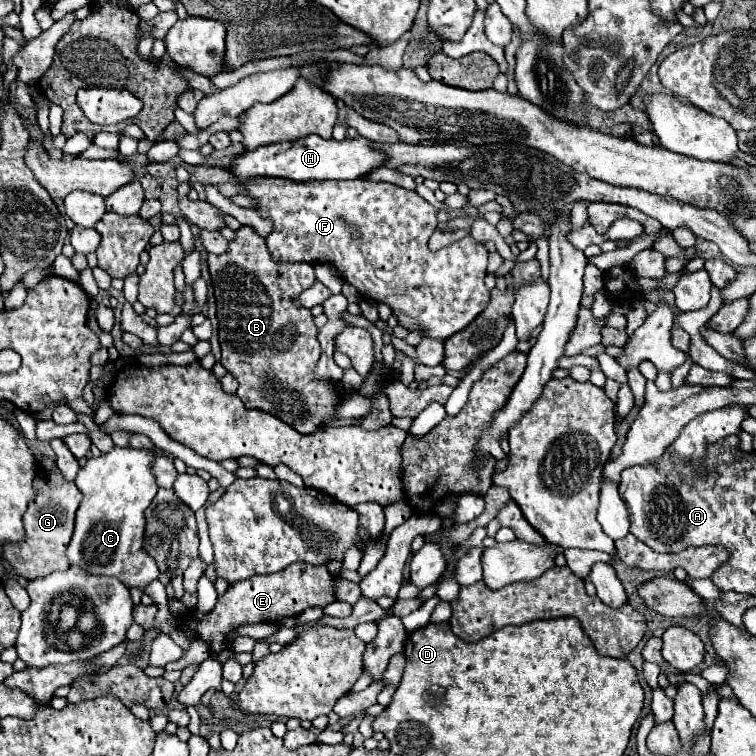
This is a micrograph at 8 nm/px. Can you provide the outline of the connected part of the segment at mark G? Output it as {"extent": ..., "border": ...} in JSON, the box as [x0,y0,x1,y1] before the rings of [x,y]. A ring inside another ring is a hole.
{"extent":[3,468,83,580],"border":[[[43,468],[37,470],[35,488],[39,492],[37,492],[35,500],[31,500],[31,504],[23,516],[27,540],[19,546],[15,546],[15,544],[3,546],[3,556],[7,558],[7,562],[17,570],[17,574],[21,574],[27,580],[43,578],[45,574],[51,574],[53,570],[67,570],[69,568],[69,562],[65,558],[65,548],[71,540],[75,512],[77,512],[77,506],[83,498],[83,494],[75,486],[75,482],[65,480],[61,476],[61,472],[49,472]]]}

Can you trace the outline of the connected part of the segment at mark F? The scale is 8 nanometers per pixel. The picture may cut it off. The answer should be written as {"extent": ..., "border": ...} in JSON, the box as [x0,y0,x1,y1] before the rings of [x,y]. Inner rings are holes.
{"extent":[237,178,489,340],"border":[[[261,178],[261,182],[237,182],[243,190],[243,194],[255,202],[255,210],[273,222],[273,232],[265,238],[267,242],[267,248],[269,248],[269,254],[273,258],[273,262],[277,264],[297,264],[297,262],[307,262],[307,264],[331,264],[337,268],[337,274],[349,282],[351,286],[357,288],[357,292],[363,296],[363,298],[371,298],[371,300],[377,300],[377,302],[385,302],[391,306],[393,314],[399,318],[399,324],[409,328],[409,330],[425,330],[425,336],[431,336],[431,338],[439,338],[439,340],[445,340],[449,338],[451,334],[463,330],[467,324],[471,324],[481,312],[483,308],[487,306],[489,302],[489,290],[485,288],[483,284],[483,278],[485,278],[485,268],[487,268],[487,250],[483,248],[483,244],[475,242],[471,236],[465,236],[463,242],[453,242],[451,246],[445,246],[437,252],[429,250],[429,238],[433,234],[433,230],[437,228],[437,218],[435,218],[435,212],[437,208],[431,206],[429,202],[425,202],[415,190],[407,190],[407,188],[401,188],[401,186],[393,186],[389,182],[373,182],[369,178],[359,178],[355,180],[315,180],[307,182],[281,182],[281,178]]]}

